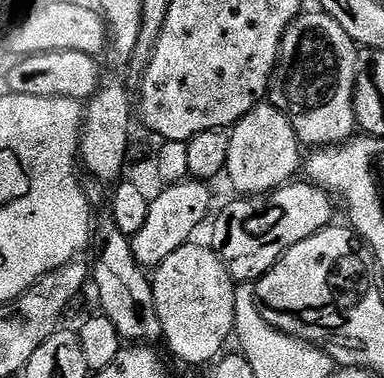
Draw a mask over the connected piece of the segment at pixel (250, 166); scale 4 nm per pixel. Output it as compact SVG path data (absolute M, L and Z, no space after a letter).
M270 102L258 104L256 108L249 110L249 114L245 114L245 118L241 118L230 129L229 135L231 141L229 142L229 158L225 176L226 179L231 179L231 184L239 191L236 193L240 197L265 196L268 192L282 188L284 184L292 183L298 177L295 176L298 172L300 175L301 156L299 160L299 151L301 151L301 145L297 134L293 130L289 118L285 118L285 114L281 114L281 110L274 108Z

